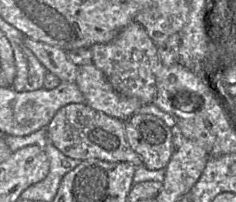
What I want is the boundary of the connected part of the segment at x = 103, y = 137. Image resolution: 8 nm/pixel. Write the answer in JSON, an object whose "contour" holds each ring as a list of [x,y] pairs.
{"contour":[[[71,103],[60,108],[46,127],[46,136],[64,155],[75,160],[128,162],[135,167],[143,165],[126,140],[124,122],[94,110],[85,103]]]}

